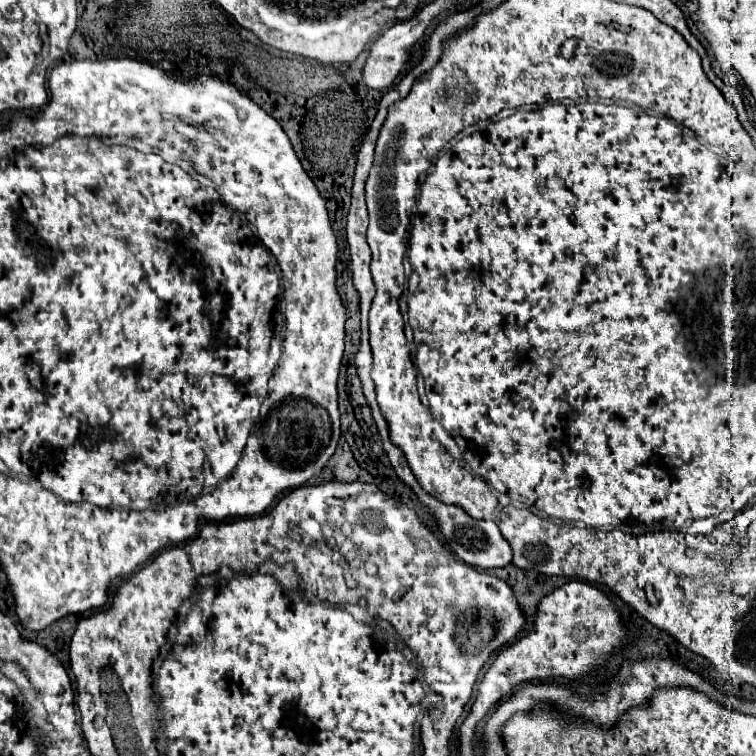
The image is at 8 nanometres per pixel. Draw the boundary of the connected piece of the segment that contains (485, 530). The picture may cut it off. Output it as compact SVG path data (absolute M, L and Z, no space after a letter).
M412 481L412 489L416 491L418 499L436 515L440 531L444 535L444 539L448 543L456 541L456 557L460 557L464 563L480 567L480 569L492 569L492 567L506 567L512 563L512 547L510 543L502 537L498 525L494 521L478 521L468 517L468 513L464 513L464 509L460 509L458 505L444 505L442 501L438 501L436 497L424 493L424 489L420 489L418 481Z

